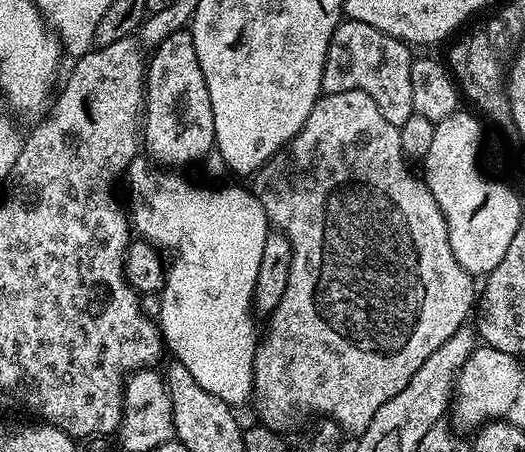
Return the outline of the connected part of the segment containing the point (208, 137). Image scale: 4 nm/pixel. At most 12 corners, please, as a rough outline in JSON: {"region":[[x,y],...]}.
{"region":[[194,35],[146,66],[144,148],[159,165],[215,147]]}

